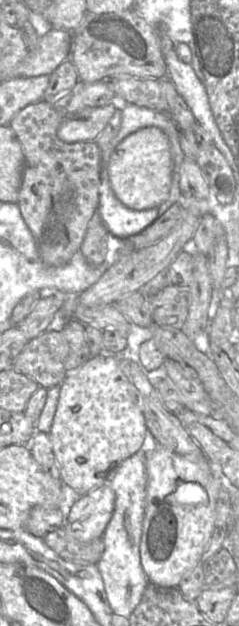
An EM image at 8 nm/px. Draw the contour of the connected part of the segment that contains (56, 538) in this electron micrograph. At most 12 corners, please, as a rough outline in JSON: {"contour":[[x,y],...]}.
{"contour":[[65,523],[43,538],[61,558],[97,564],[104,552],[101,538],[82,543]]}

